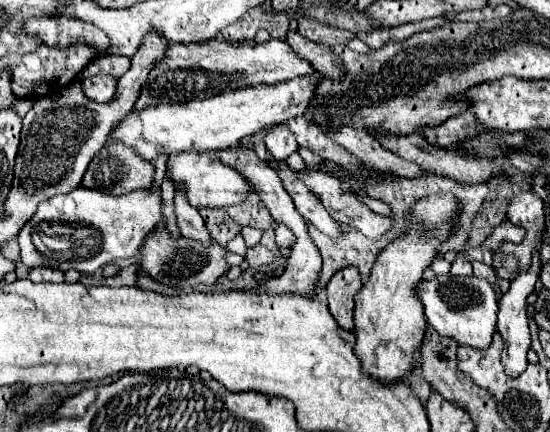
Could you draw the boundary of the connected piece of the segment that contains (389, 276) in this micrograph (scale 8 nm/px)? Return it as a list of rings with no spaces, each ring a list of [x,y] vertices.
[[[431,194],[423,200],[419,200],[417,206],[413,208],[413,212],[415,212],[417,224],[411,226],[411,230],[403,238],[391,242],[389,248],[385,248],[379,254],[379,258],[377,258],[373,270],[371,270],[369,282],[363,284],[361,292],[355,296],[355,336],[357,336],[357,342],[353,346],[353,352],[361,360],[363,372],[373,376],[381,384],[405,382],[407,376],[415,370],[415,352],[421,348],[421,340],[423,340],[423,334],[425,334],[427,320],[425,320],[425,314],[423,314],[423,304],[415,296],[413,288],[415,288],[415,284],[421,282],[423,270],[431,264],[441,240],[447,238],[449,232],[451,232],[453,218],[457,216],[455,196],[453,194]]]

